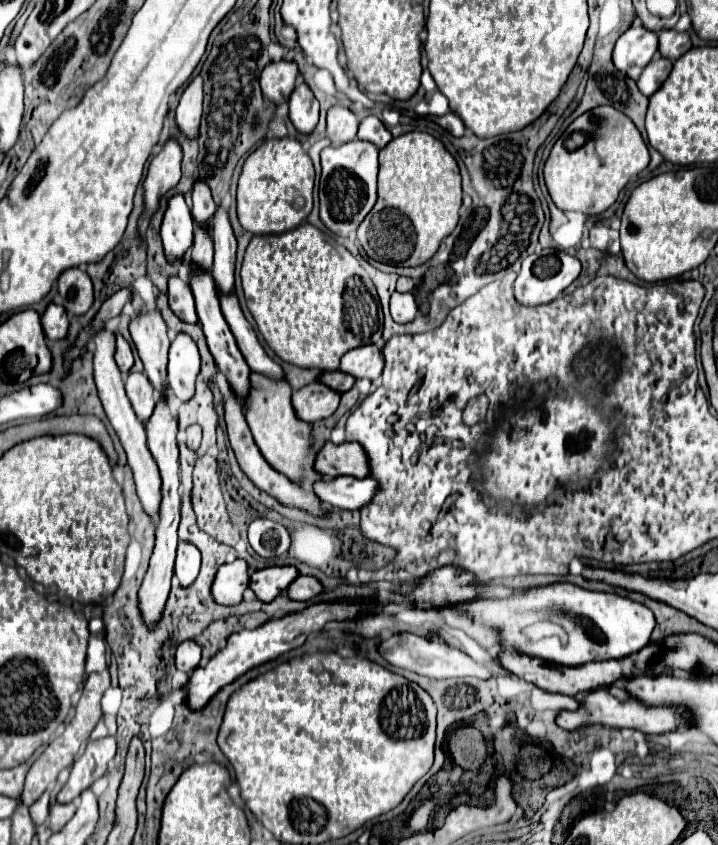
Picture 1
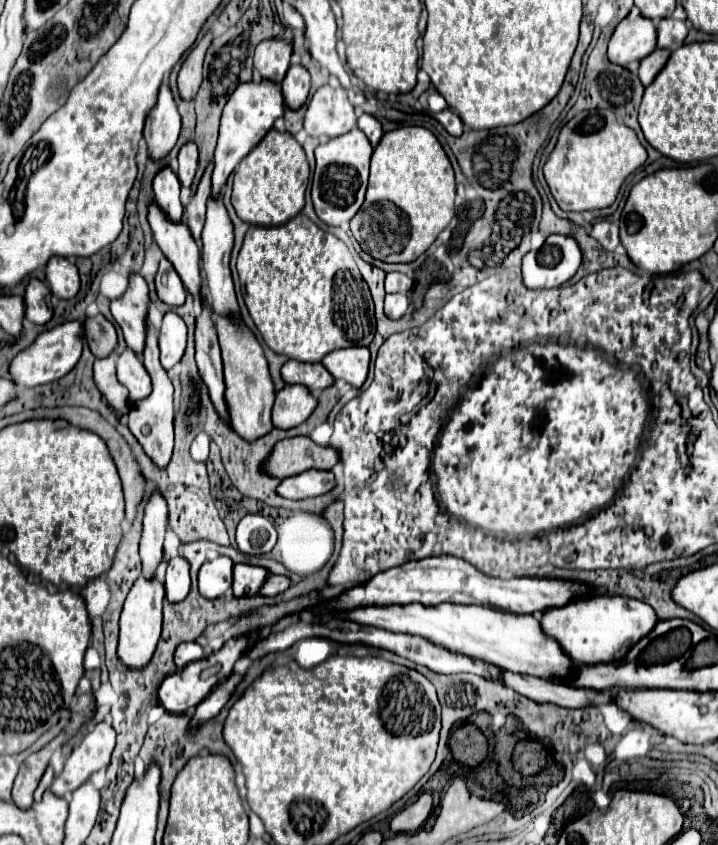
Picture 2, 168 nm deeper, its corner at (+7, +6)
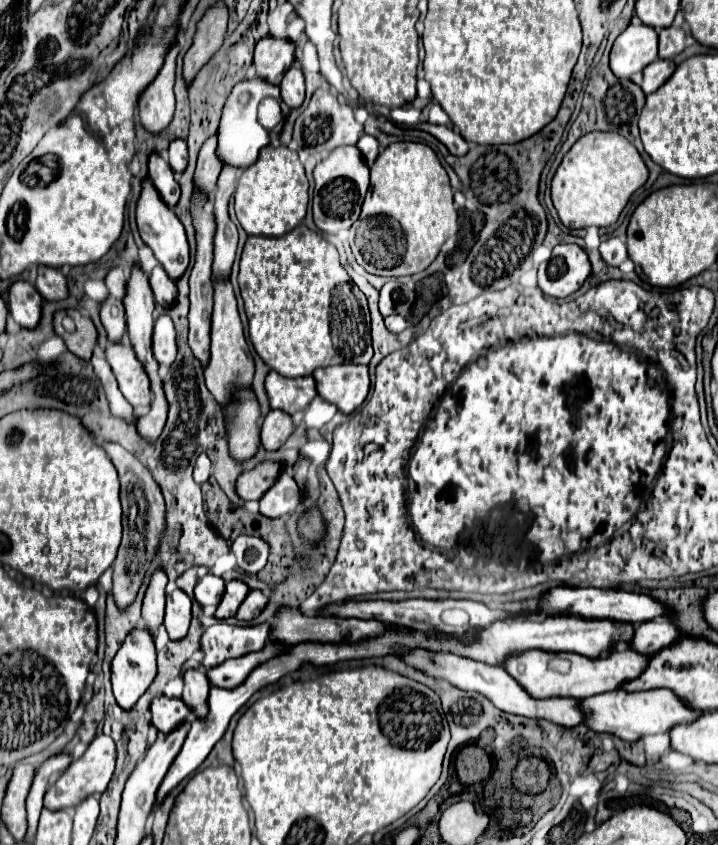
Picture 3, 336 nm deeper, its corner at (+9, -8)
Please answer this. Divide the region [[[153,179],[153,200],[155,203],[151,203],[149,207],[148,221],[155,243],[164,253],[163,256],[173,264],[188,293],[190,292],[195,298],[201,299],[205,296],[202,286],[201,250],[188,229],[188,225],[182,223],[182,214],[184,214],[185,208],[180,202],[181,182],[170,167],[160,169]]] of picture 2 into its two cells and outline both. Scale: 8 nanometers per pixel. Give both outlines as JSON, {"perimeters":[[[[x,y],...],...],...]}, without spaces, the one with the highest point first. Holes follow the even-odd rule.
{"perimeters":[[[[170,167],[160,169],[153,178],[153,200],[170,222],[182,222],[184,206],[180,202],[181,182]]],[[[151,203],[149,207],[148,221],[155,243],[164,253],[163,256],[173,264],[188,293],[197,299],[203,298],[201,250],[188,225],[170,222],[156,203]]]]}

